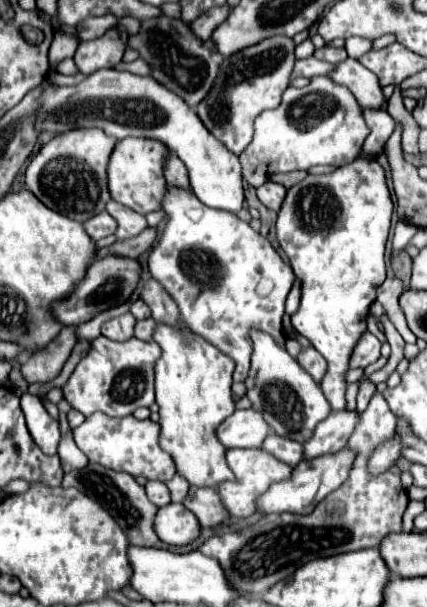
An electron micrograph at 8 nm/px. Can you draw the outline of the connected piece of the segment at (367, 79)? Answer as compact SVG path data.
M347 58L345 62L337 64L337 70L331 74L331 80L337 84L347 86L361 108L381 108L385 104L385 96L377 76L373 76L361 62Z

